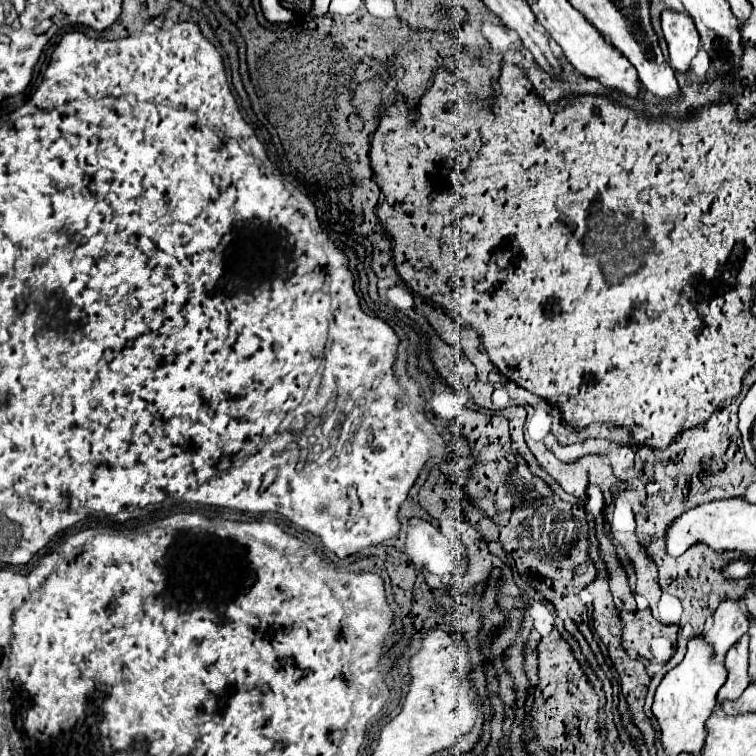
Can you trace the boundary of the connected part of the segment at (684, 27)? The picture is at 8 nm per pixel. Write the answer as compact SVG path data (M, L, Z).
M662 10L662 32L670 50L670 64L678 72L686 72L690 68L692 58L698 52L698 30L694 20L688 14Z

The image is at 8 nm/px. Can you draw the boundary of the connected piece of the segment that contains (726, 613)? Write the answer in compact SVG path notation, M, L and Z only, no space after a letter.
M724 600L718 610L714 612L714 624L706 634L706 642L714 646L716 658L722 660L728 652L728 648L748 632L750 618L746 612L740 610L740 604L736 600Z

